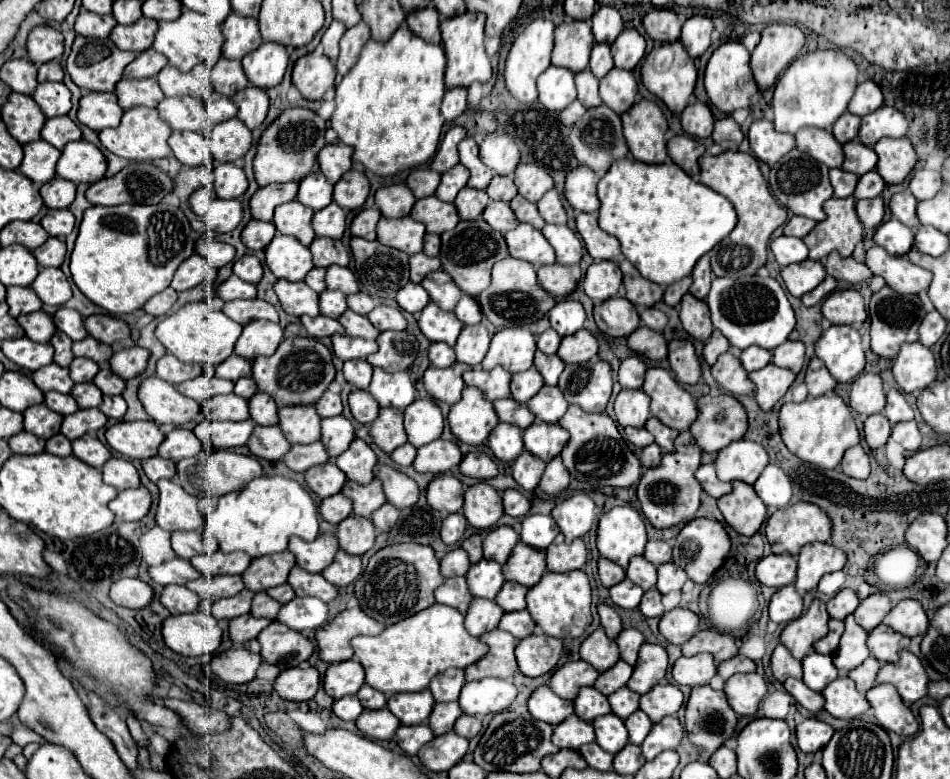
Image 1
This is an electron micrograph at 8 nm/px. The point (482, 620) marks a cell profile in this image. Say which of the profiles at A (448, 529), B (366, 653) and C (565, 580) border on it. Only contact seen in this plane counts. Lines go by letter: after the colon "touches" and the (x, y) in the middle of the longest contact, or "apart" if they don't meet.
A: apart
B: touches (467, 630)
C: apart

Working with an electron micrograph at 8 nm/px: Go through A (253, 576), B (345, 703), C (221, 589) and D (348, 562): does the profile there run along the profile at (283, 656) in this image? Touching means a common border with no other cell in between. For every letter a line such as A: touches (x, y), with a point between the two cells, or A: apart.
A: apart
B: apart
C: apart
D: apart

